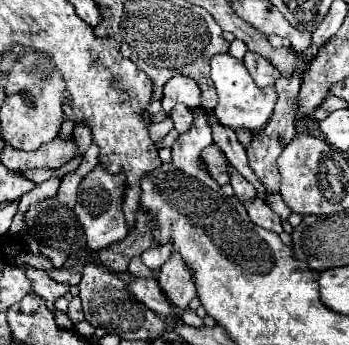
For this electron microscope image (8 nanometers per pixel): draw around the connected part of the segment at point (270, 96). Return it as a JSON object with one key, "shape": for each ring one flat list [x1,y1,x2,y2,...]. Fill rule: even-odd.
{"shape":[[217,54,211,58,211,80,213,80,213,84,217,88,217,96,219,96,219,102,213,110,213,114,221,126,227,126,233,130,245,128,251,132,259,132,273,116,273,106,277,100,275,88,273,86,257,88,255,82,251,80,249,72,243,68,243,62,237,62,231,54]]}

